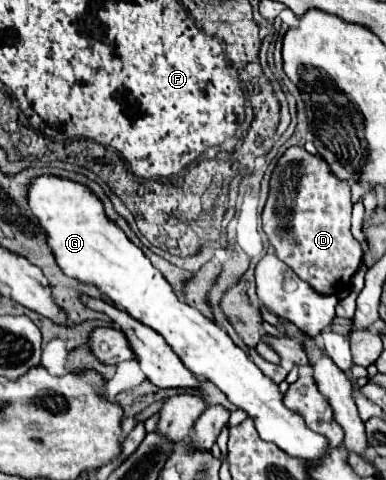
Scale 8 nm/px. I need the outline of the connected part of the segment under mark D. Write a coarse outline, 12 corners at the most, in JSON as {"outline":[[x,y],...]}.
{"outline":[[291,146],[263,232],[319,294],[351,288],[363,250],[351,188]]}

